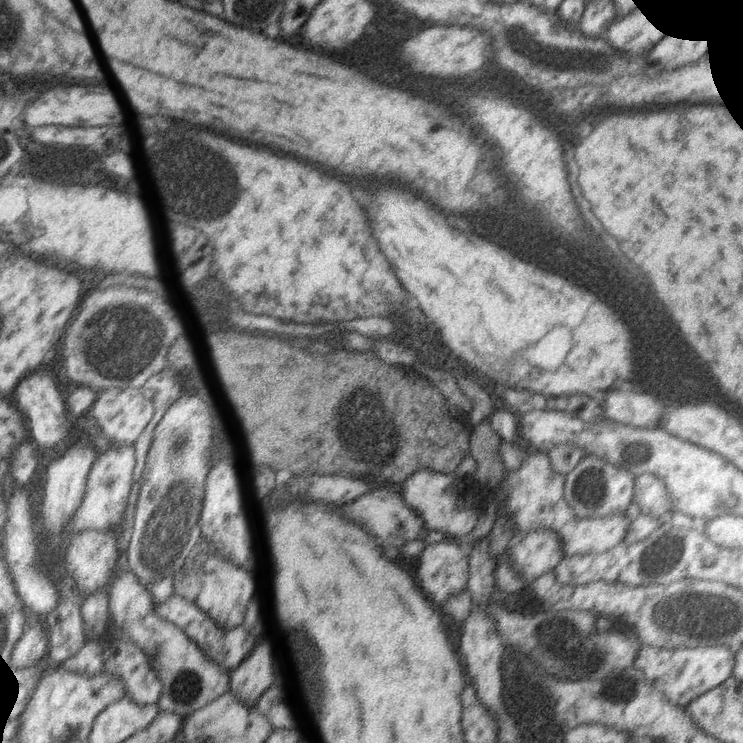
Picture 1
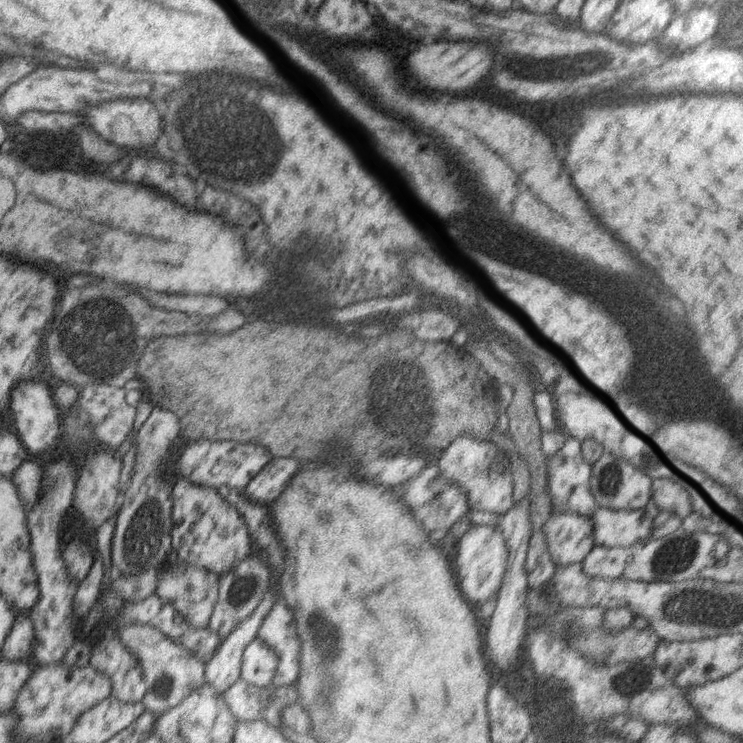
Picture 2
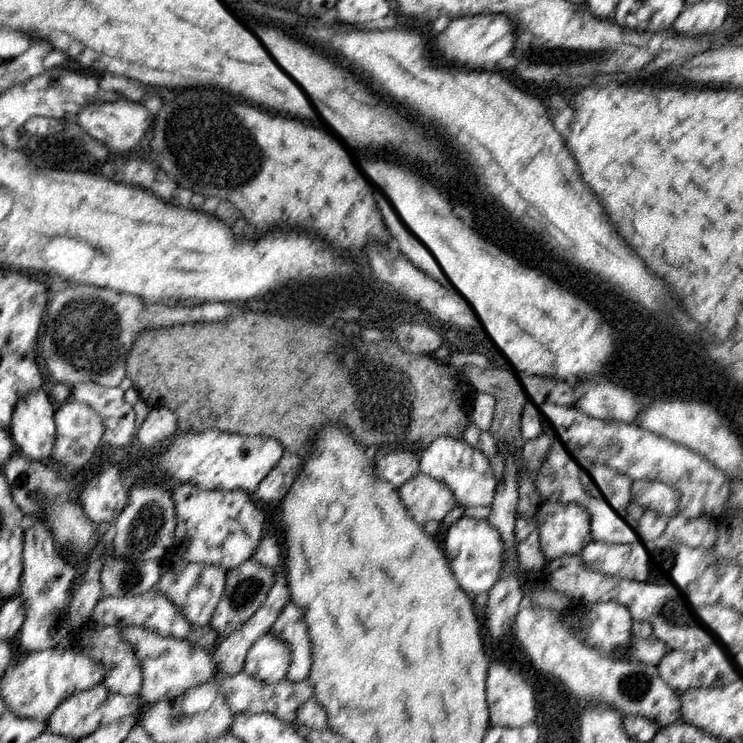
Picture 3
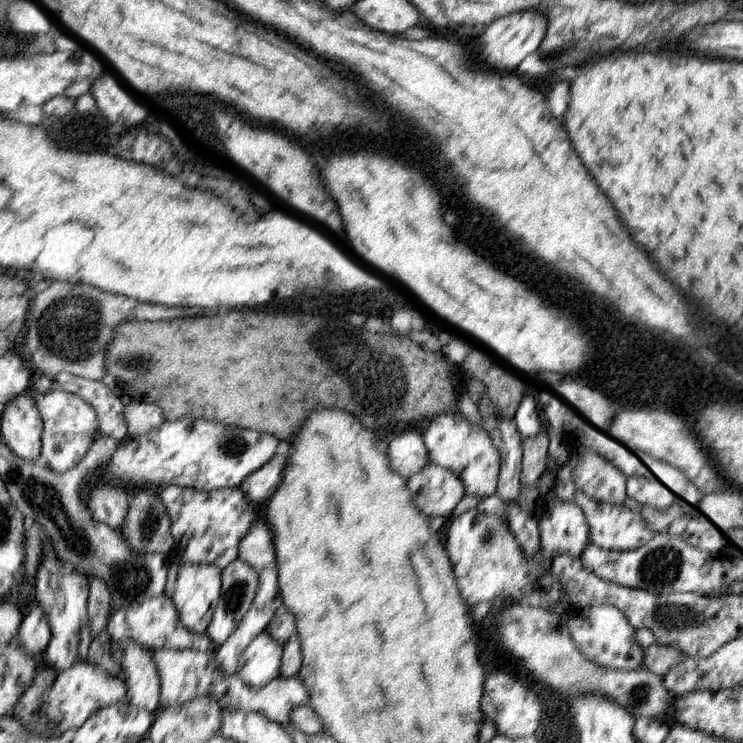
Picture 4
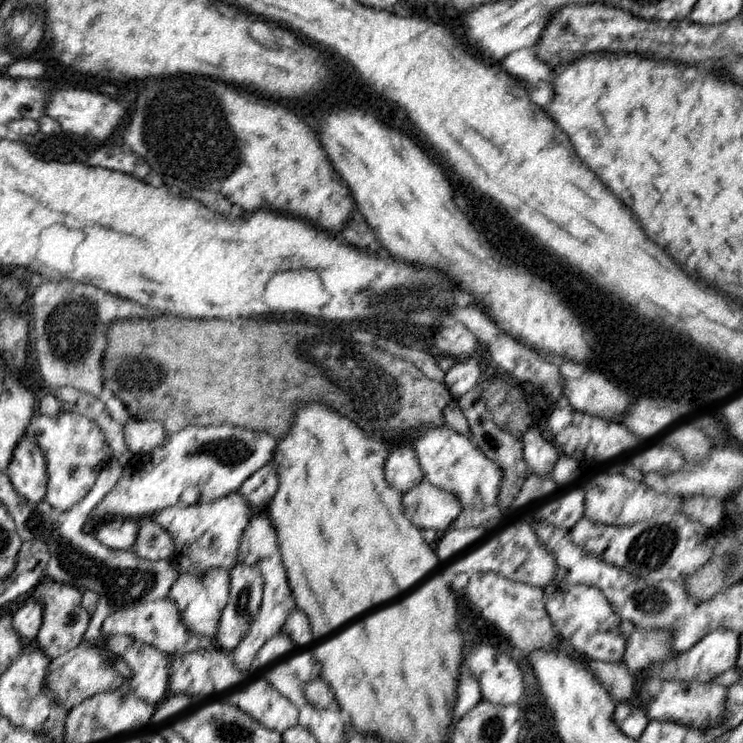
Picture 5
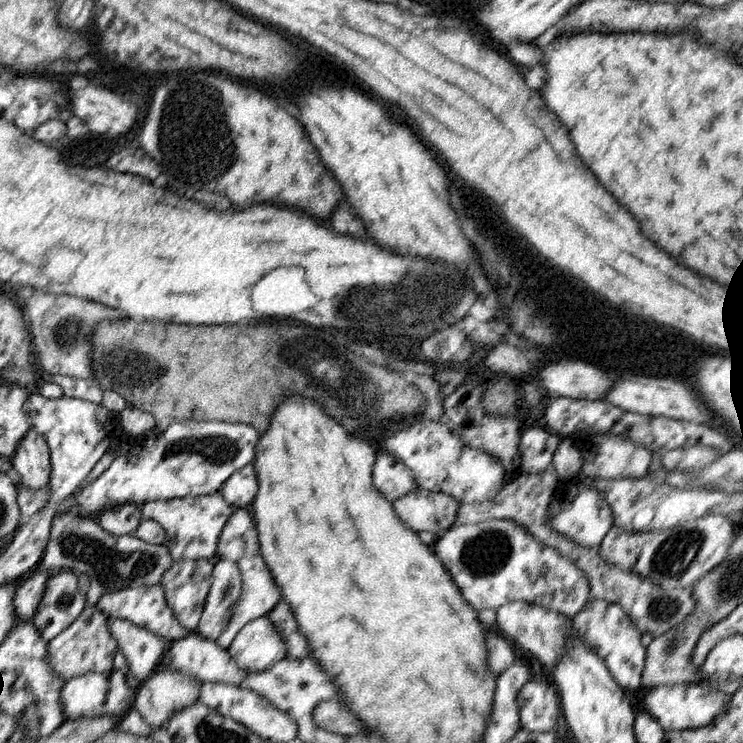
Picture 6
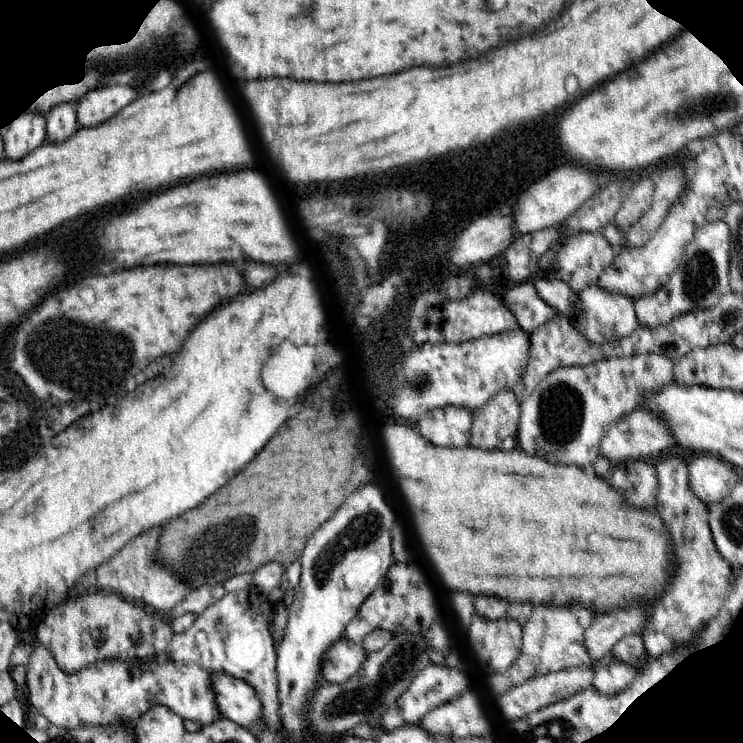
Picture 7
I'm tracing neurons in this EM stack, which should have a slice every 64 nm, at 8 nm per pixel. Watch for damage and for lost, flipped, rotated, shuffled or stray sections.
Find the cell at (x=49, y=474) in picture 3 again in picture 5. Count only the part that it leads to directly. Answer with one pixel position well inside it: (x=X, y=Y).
(x=79, y=560)

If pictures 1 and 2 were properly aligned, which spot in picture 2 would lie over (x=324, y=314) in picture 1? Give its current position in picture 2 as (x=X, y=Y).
(x=361, y=297)

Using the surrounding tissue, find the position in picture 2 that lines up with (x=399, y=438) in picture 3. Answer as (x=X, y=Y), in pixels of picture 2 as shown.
(x=412, y=433)

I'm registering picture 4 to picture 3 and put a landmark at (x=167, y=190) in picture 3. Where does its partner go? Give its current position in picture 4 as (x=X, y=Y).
(x=174, y=176)

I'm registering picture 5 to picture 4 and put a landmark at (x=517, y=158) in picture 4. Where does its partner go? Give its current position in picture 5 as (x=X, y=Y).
(x=517, y=154)

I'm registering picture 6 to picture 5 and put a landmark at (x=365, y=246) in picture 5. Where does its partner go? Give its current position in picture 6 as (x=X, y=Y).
(x=360, y=247)

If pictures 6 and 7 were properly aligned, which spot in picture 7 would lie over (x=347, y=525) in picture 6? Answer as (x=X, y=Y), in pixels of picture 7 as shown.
(x=452, y=498)

